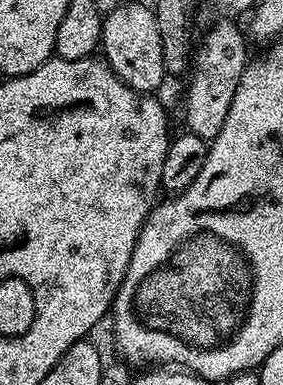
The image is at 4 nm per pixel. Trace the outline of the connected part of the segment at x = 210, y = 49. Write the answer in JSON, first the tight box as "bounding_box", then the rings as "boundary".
{"bounding_box":[186,19,248,141],"boundary":[[[220,19],[216,28],[207,32],[203,45],[198,45],[189,68],[191,81],[187,84],[187,124],[186,131],[197,134],[205,141],[213,141],[221,134],[221,126],[225,126],[225,117],[229,115],[229,106],[233,106],[233,94],[237,94],[237,86],[241,82],[241,74],[247,69],[248,37],[238,28],[238,23],[230,19]]]}

